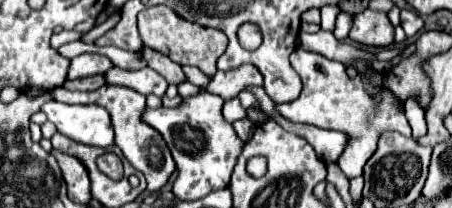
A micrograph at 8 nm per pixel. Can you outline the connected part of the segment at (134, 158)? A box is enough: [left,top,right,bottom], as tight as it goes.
[52,84,176,192]

